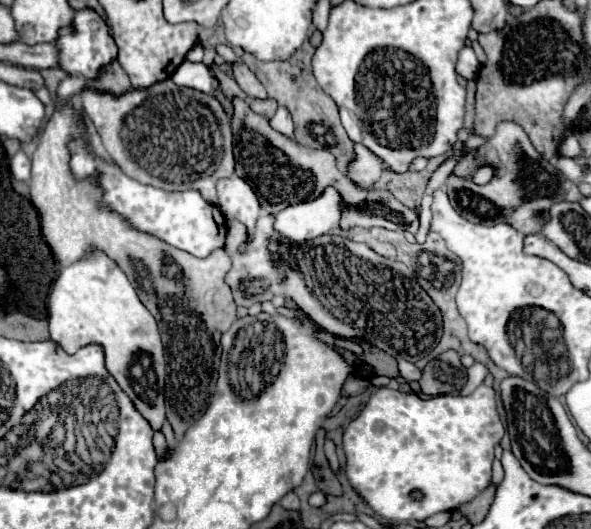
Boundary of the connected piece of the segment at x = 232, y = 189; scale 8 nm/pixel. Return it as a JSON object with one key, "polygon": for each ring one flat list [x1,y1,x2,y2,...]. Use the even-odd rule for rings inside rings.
{"polygon":[[238,175,218,181,218,207,226,219,238,219,248,229,254,227,260,217,260,201,254,189]]}

